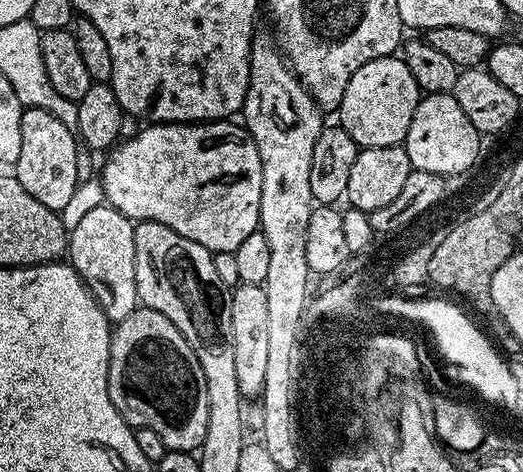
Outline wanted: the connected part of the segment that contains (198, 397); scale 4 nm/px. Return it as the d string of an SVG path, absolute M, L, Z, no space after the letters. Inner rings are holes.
M139 307L127 319L116 322L109 338L109 394L123 420L133 427L151 427L163 439L166 450L200 450L203 435L207 435L207 383L195 351L167 315Z

